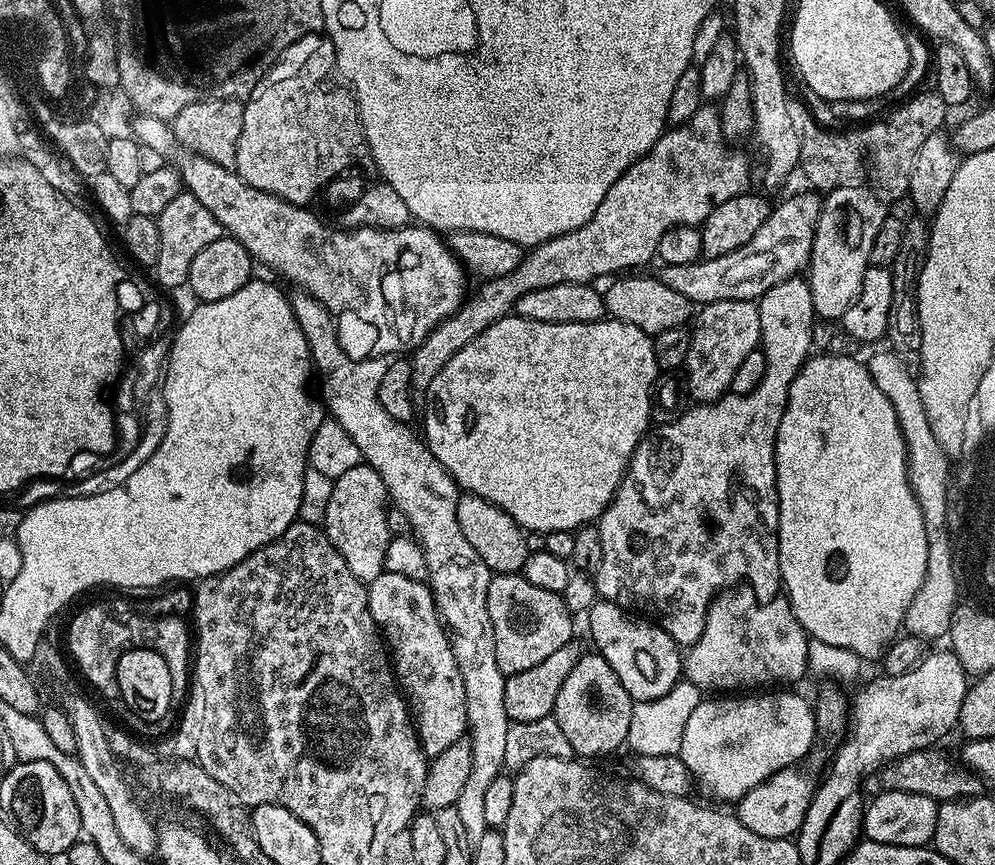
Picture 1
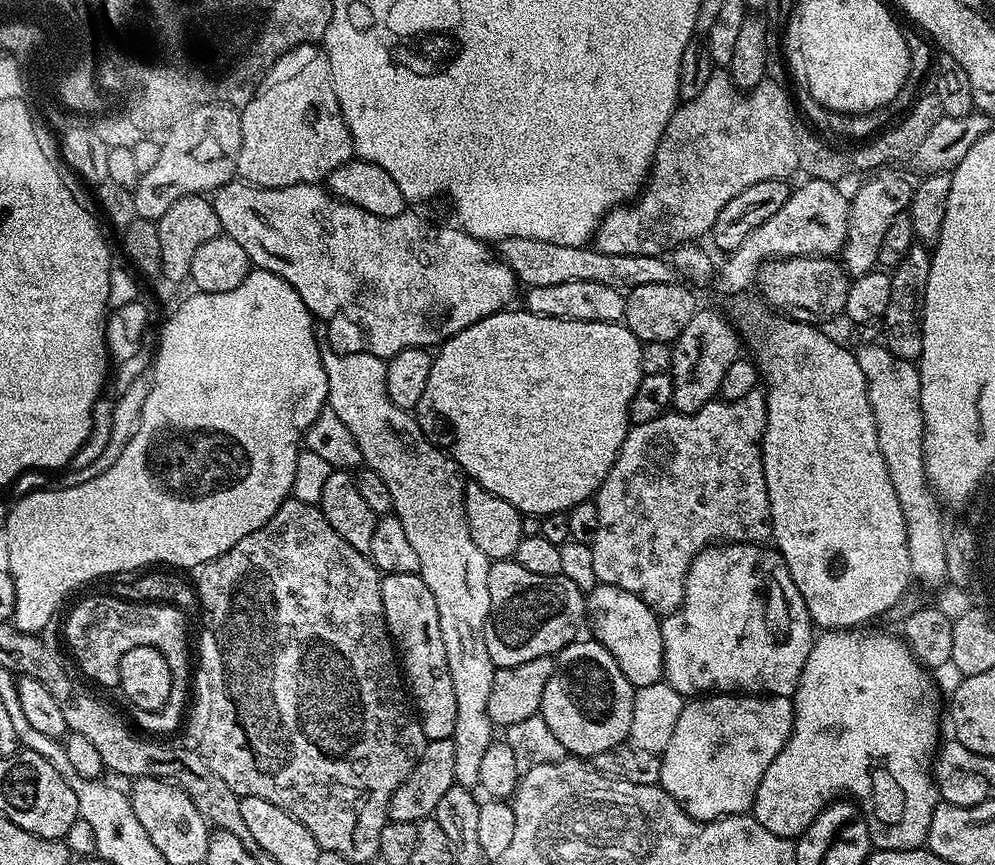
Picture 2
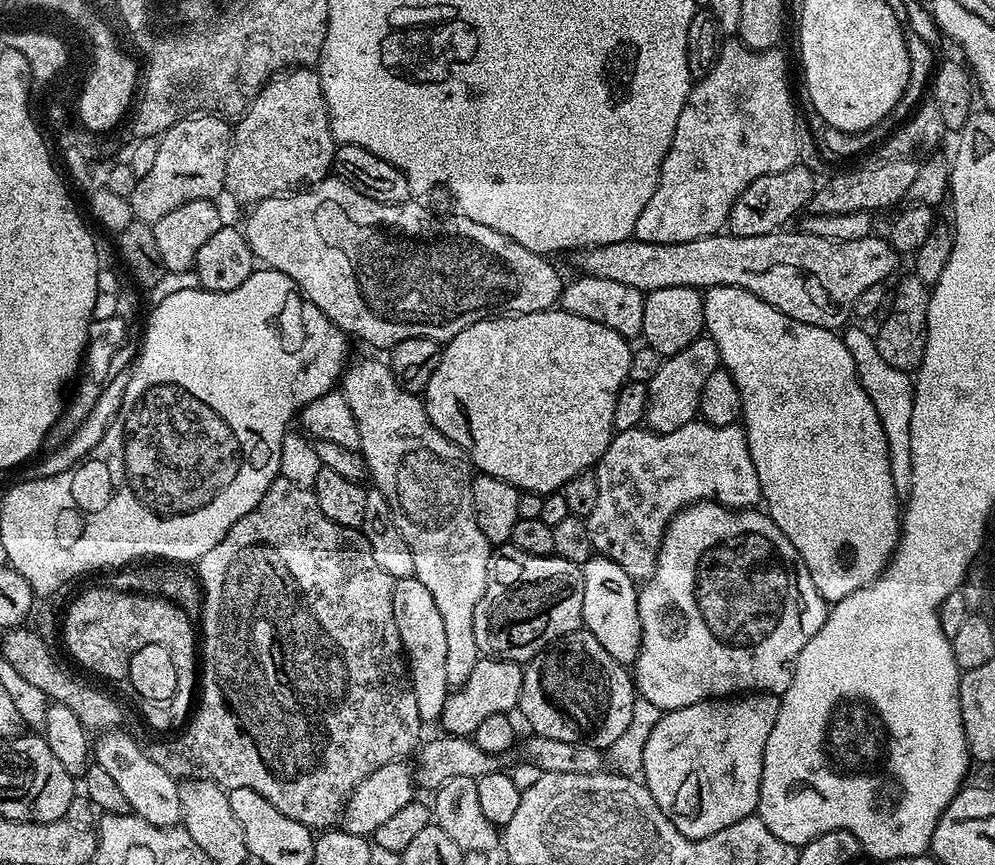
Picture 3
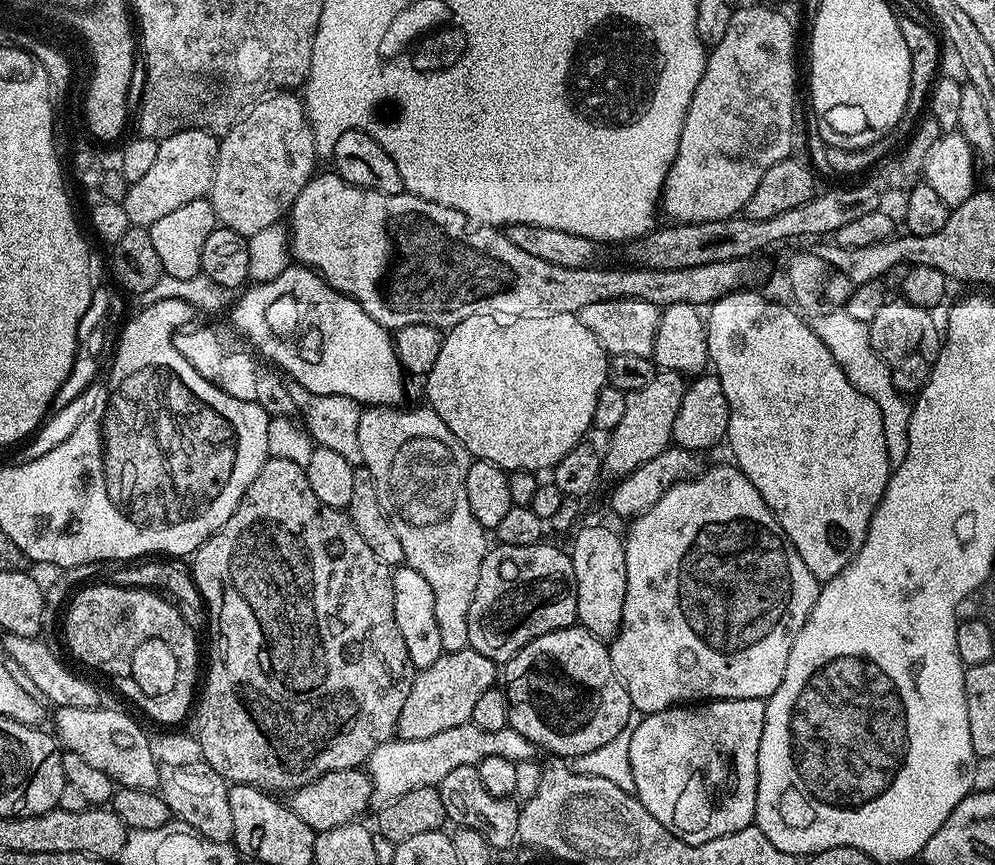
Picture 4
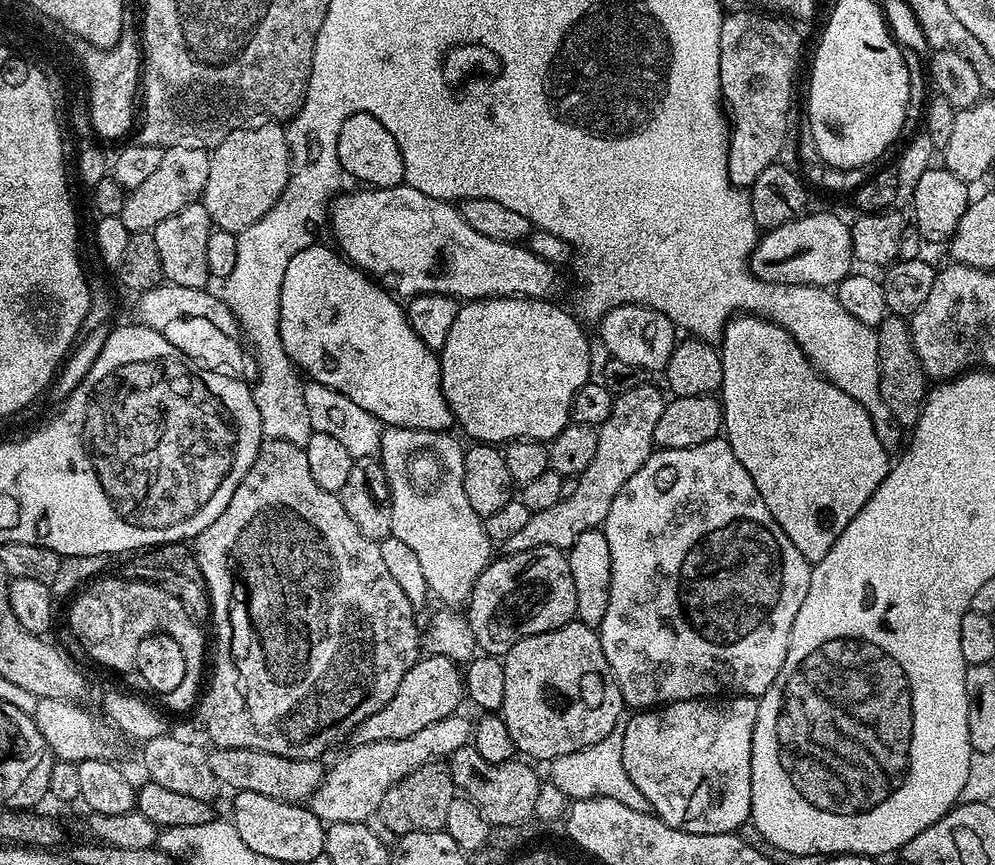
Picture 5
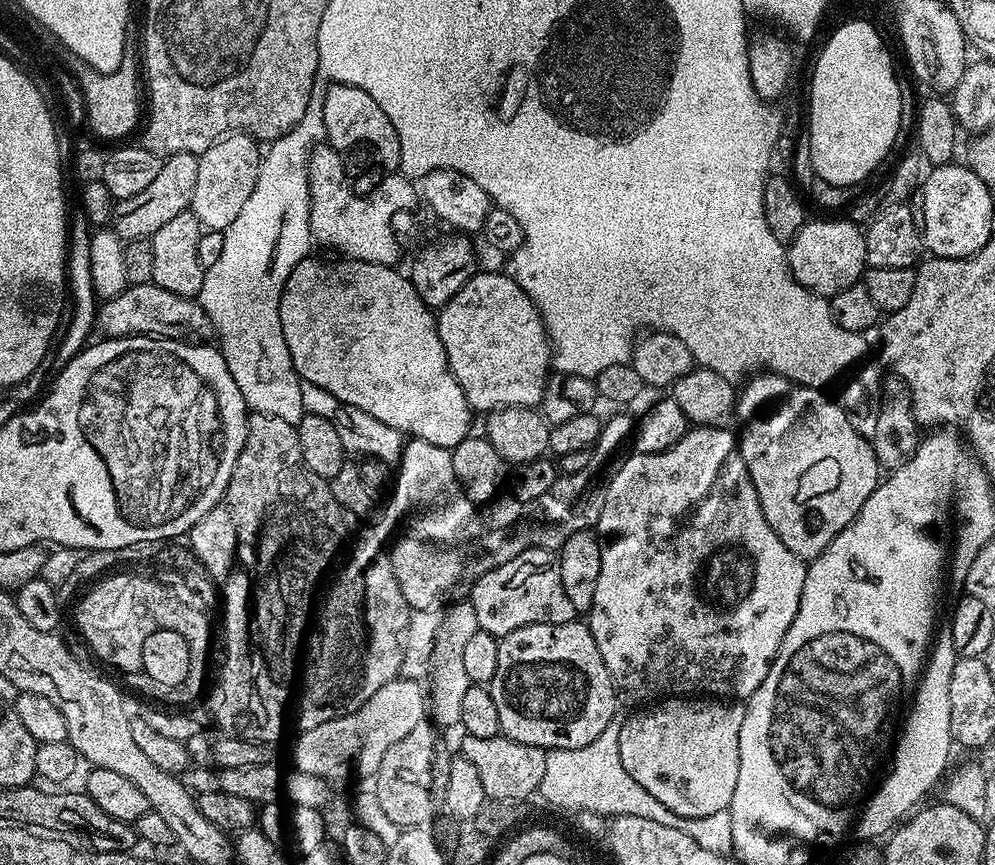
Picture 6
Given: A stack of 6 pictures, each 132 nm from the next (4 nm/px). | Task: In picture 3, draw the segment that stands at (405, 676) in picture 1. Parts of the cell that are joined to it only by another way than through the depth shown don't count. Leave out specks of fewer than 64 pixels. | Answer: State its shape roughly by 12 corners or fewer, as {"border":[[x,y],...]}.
{"border":[[396,581],[394,622],[414,702],[435,725],[448,701],[446,629],[430,590]]}

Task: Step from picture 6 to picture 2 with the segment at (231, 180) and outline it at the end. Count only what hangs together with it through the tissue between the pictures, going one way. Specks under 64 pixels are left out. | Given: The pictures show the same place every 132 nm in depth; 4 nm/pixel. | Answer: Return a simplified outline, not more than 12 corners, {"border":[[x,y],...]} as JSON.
{"border":[[323,47],[278,58],[240,112],[239,179],[320,184],[353,159]]}

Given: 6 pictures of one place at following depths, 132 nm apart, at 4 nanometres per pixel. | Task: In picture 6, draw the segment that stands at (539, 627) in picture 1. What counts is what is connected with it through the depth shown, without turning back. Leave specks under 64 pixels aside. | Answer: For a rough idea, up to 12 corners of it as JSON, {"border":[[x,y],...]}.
{"border":[[531,548],[472,583],[497,638],[578,616],[557,553]]}

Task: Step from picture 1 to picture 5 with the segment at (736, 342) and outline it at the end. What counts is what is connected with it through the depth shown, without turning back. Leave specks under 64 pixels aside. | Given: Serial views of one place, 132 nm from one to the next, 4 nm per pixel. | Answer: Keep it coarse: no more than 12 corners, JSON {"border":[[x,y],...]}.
{"border":[[649,382],[613,399],[574,494],[533,512],[505,553],[567,550],[600,528],[654,451],[666,403]]}

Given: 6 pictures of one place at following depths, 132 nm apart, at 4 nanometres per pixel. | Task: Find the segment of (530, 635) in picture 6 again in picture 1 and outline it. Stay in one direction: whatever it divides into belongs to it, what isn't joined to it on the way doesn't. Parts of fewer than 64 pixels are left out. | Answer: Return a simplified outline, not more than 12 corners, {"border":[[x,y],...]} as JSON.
{"border":[[581,655],[552,711],[573,753],[625,747],[634,703]]}

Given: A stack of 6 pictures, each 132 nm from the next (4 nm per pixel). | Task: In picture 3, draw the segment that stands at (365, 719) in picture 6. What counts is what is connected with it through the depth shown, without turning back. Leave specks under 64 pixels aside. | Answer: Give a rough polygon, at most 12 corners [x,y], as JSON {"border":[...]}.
{"border":[[482,658],[449,691],[438,724],[471,737],[519,705],[524,669]]}

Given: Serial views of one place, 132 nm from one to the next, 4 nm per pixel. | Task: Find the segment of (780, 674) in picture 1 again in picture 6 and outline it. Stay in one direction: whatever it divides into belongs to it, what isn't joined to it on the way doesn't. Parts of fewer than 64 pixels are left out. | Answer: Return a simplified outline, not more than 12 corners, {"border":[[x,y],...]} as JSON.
{"border":[[727,428],[603,489],[621,697],[747,701],[808,570]]}

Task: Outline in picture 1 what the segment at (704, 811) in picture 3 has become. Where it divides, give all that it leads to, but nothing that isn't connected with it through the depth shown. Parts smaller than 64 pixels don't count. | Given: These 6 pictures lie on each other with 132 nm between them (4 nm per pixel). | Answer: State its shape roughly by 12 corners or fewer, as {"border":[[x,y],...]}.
{"border":[[792,690],[701,699],[678,754],[738,802],[818,737]]}

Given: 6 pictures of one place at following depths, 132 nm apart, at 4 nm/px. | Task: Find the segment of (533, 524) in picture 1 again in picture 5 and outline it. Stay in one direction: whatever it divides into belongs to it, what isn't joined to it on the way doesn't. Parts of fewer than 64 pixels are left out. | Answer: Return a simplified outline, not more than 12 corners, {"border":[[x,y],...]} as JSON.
{"border":[[548,298],[465,303],[440,385],[469,441],[551,442],[589,383]]}

